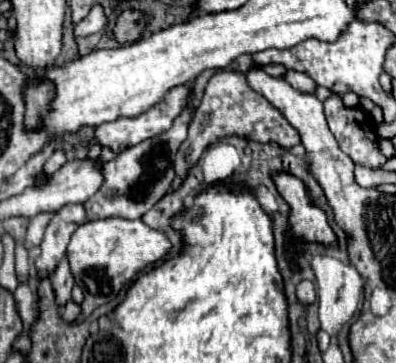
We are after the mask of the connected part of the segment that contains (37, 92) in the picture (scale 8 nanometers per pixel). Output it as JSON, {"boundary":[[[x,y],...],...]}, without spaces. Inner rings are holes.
{"boundary":[[[32,81],[24,93],[26,101],[26,127],[38,129],[42,125],[42,117],[48,111],[48,103],[54,99],[54,89],[50,83]]]}

